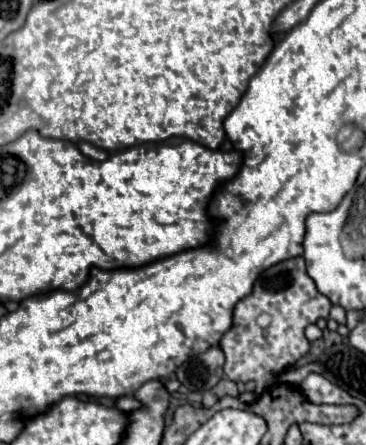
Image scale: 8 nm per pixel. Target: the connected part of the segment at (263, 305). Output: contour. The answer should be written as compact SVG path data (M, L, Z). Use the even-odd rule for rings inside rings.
M302 257L286 259L266 269L254 283L254 291L234 307L234 323L220 341L220 349L226 355L224 373L232 381L254 381L256 393L260 395L274 383L276 373L292 367L308 353L310 345L304 337L304 329L320 317L328 317L330 307L332 303L316 291L314 281L308 277ZM264 313L270 315L266 327L258 323L258 317Z

